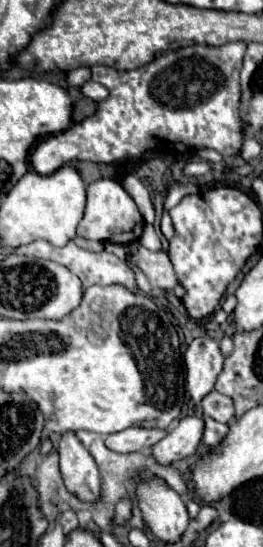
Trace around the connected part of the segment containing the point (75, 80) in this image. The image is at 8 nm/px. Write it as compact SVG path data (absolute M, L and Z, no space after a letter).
M80 66L80 68L68 72L68 82L72 86L82 86L88 80L90 80L90 68L86 68L86 66Z

